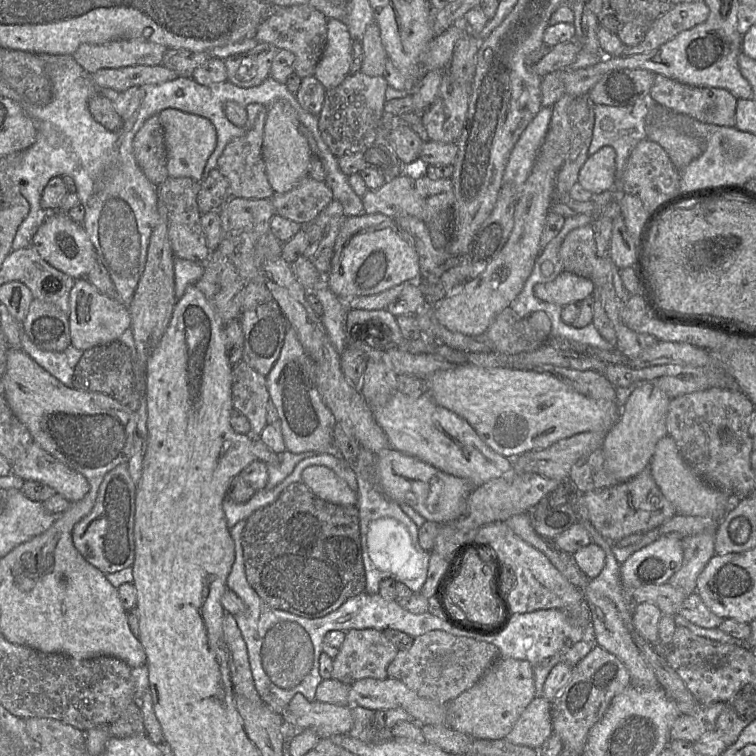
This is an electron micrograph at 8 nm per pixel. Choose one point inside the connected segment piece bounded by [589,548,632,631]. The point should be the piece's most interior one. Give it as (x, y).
(608, 583)

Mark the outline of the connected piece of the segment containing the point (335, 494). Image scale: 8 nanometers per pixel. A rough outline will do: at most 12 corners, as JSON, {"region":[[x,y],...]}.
{"region":[[325,466],[301,482],[324,501],[357,505],[357,492]]}

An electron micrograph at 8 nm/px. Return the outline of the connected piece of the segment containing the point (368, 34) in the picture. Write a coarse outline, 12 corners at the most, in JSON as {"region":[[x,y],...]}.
{"region":[[379,26],[367,27],[360,71],[383,76],[388,56]]}

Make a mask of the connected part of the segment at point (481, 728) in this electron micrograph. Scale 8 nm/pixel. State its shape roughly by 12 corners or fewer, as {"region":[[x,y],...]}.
{"region":[[502,657],[446,703],[447,726],[502,739],[534,698],[531,664]]}

